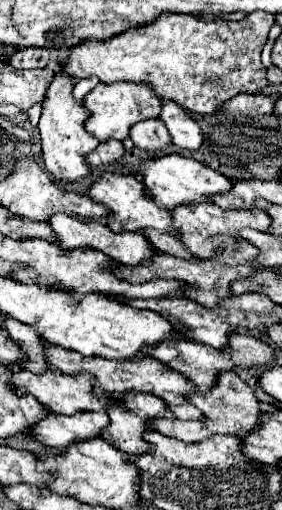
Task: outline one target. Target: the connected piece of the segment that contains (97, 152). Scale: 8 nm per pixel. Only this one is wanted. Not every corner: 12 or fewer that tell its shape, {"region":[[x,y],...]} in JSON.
{"region":[[119,140],[101,142],[85,160],[107,166],[125,154]]}

